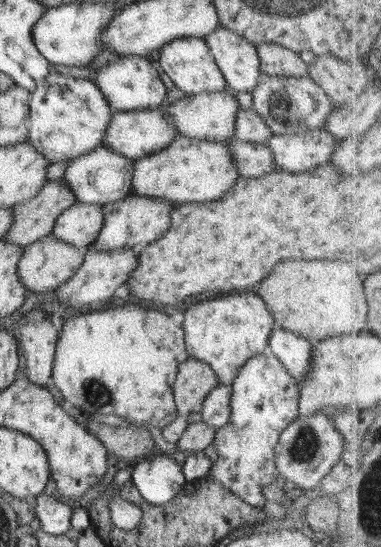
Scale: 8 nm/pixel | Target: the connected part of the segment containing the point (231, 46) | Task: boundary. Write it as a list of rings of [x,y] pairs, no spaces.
[[[217,27],[204,41],[224,75],[228,88],[252,93],[262,75],[256,45],[223,27]]]

